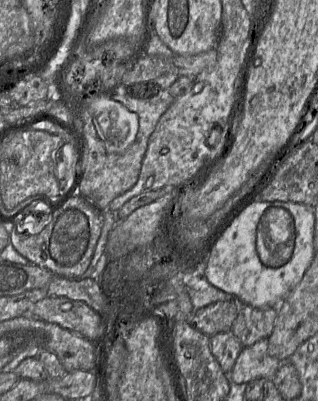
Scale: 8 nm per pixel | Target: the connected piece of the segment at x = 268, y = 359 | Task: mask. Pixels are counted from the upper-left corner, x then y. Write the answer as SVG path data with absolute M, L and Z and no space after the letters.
M267 338L244 347L229 376L230 382L247 384L256 379L272 379L283 362L268 352Z

